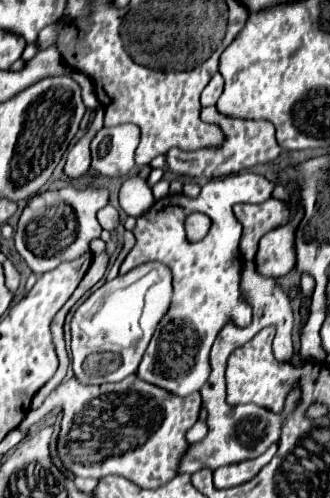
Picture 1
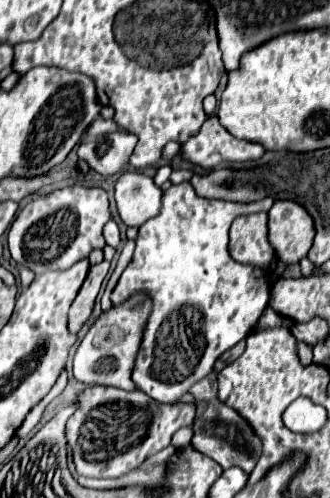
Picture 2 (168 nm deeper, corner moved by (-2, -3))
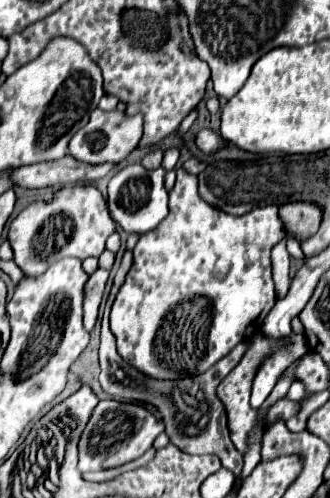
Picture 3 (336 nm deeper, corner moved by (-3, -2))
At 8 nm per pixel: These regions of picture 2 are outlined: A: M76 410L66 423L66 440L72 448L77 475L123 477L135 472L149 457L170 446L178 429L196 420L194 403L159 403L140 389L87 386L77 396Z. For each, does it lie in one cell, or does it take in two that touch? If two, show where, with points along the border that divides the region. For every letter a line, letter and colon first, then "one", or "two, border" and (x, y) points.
A: one

